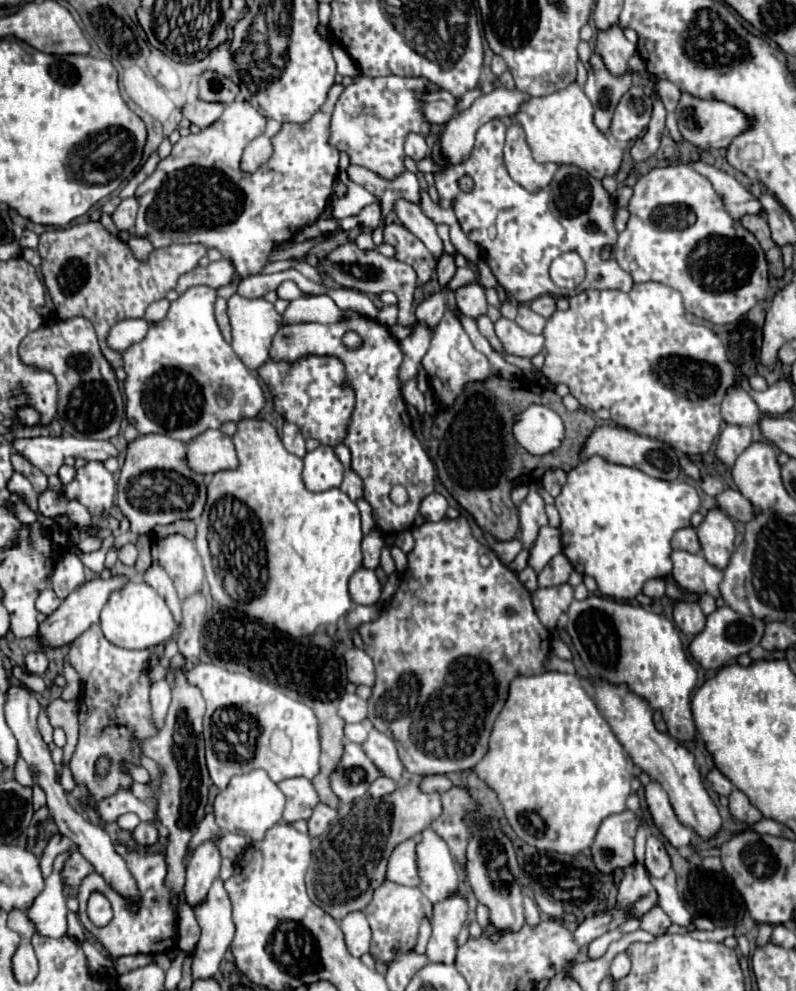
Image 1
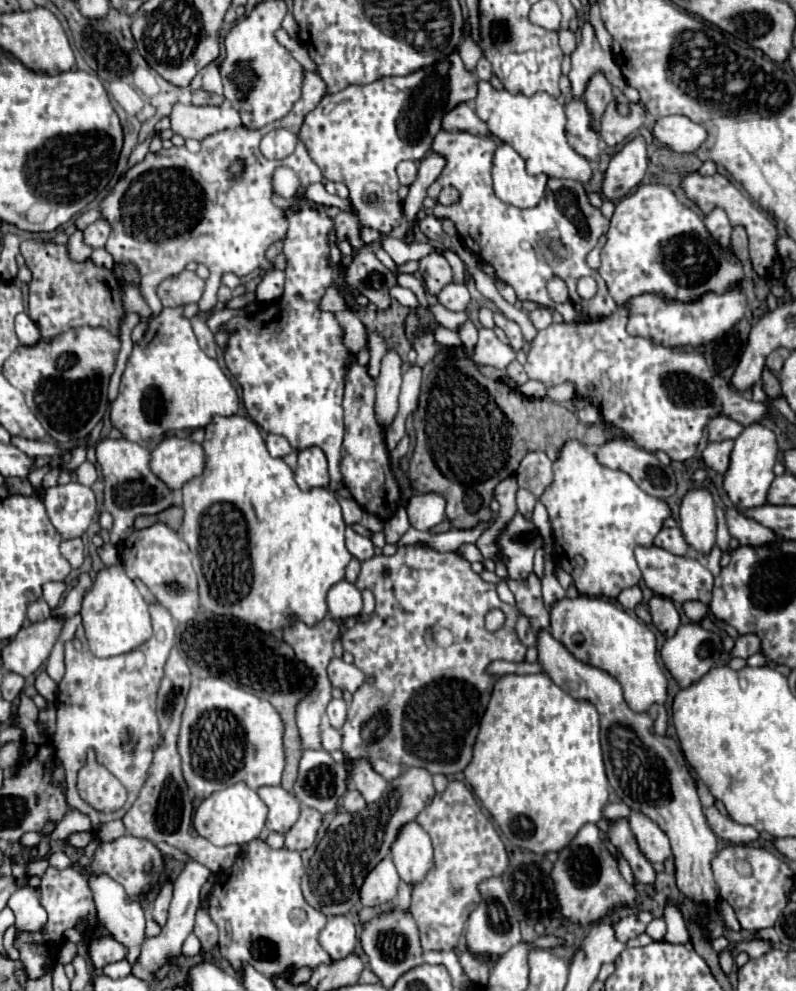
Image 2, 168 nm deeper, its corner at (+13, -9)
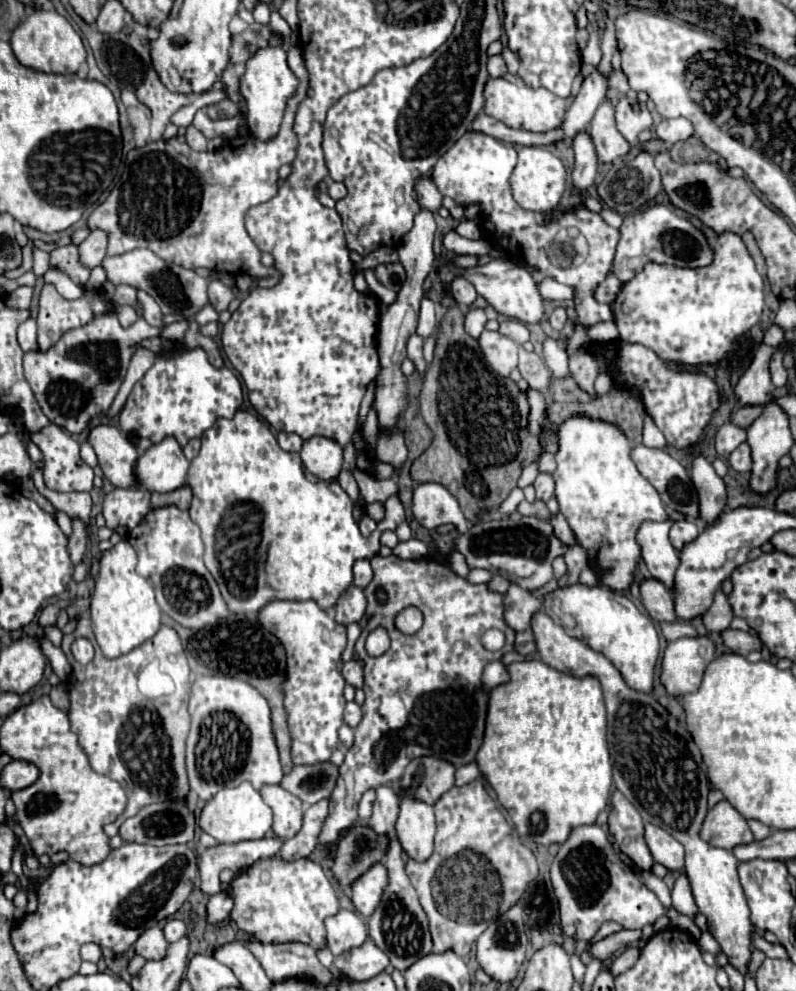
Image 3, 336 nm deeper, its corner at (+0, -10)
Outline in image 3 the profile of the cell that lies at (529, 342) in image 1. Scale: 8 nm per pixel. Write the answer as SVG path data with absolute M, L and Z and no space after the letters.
M485 330L479 338L479 346L485 360L499 376L509 376L509 372L517 368L517 344L511 338Z

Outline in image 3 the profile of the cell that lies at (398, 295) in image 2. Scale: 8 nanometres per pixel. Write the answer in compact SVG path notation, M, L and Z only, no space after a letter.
M365 269L363 270L363 274L365 274L365 280L367 280L371 292L373 292L381 302L385 302L385 304L393 304L393 302L395 302L397 294L395 294L393 290L387 290L383 284L379 284L377 278L375 278L375 274L373 274L373 270Z

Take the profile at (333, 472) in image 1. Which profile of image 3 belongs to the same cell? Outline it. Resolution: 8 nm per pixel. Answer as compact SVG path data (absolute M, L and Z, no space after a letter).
M315 436L303 444L301 460L317 478L333 480L343 468L343 448L335 440Z

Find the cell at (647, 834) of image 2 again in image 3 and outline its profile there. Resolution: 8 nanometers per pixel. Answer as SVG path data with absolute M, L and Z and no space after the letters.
M645 824L645 842L657 864L663 864L669 870L683 868L683 846L669 832L655 824Z

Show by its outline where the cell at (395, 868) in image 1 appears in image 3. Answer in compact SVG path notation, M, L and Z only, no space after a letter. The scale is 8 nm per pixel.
M379 862L367 874L363 874L363 878L359 878L359 882L355 882L353 892L351 892L351 900L353 900L355 908L363 916L371 916L375 912L375 908L379 906L387 884L389 884L387 868Z

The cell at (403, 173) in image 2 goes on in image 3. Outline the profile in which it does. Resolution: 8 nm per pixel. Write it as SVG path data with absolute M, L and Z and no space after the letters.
M419 176L415 180L415 192L417 192L417 200L419 200L421 208L427 208L431 212L437 212L441 208L443 196L429 176Z

